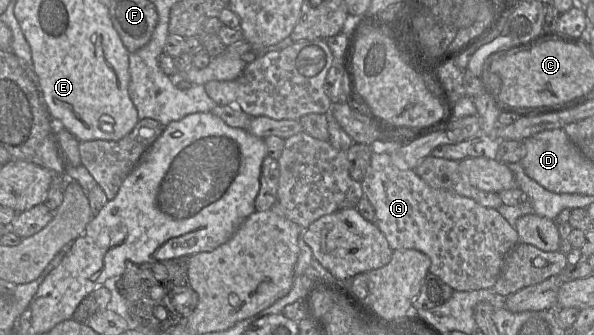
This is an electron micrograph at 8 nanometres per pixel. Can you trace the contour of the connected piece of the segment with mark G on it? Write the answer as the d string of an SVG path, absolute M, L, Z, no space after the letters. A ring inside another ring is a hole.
M372 152L371 163L361 186L375 209L376 225L391 249L423 252L431 260L429 272L454 290L493 288L506 256L520 243L516 229L497 209L429 186L415 170L402 170L395 166L389 153Z

